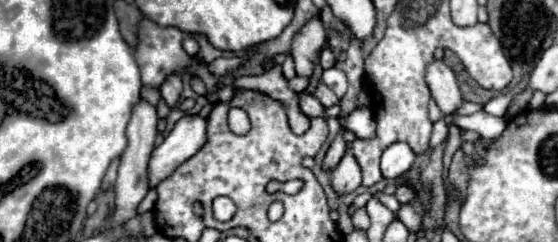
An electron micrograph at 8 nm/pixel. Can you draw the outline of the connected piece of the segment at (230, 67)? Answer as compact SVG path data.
M232 57L232 59L216 59L216 61L212 61L208 67L210 67L210 71L212 71L216 77L222 77L222 75L238 69L242 63L244 63L244 59Z

